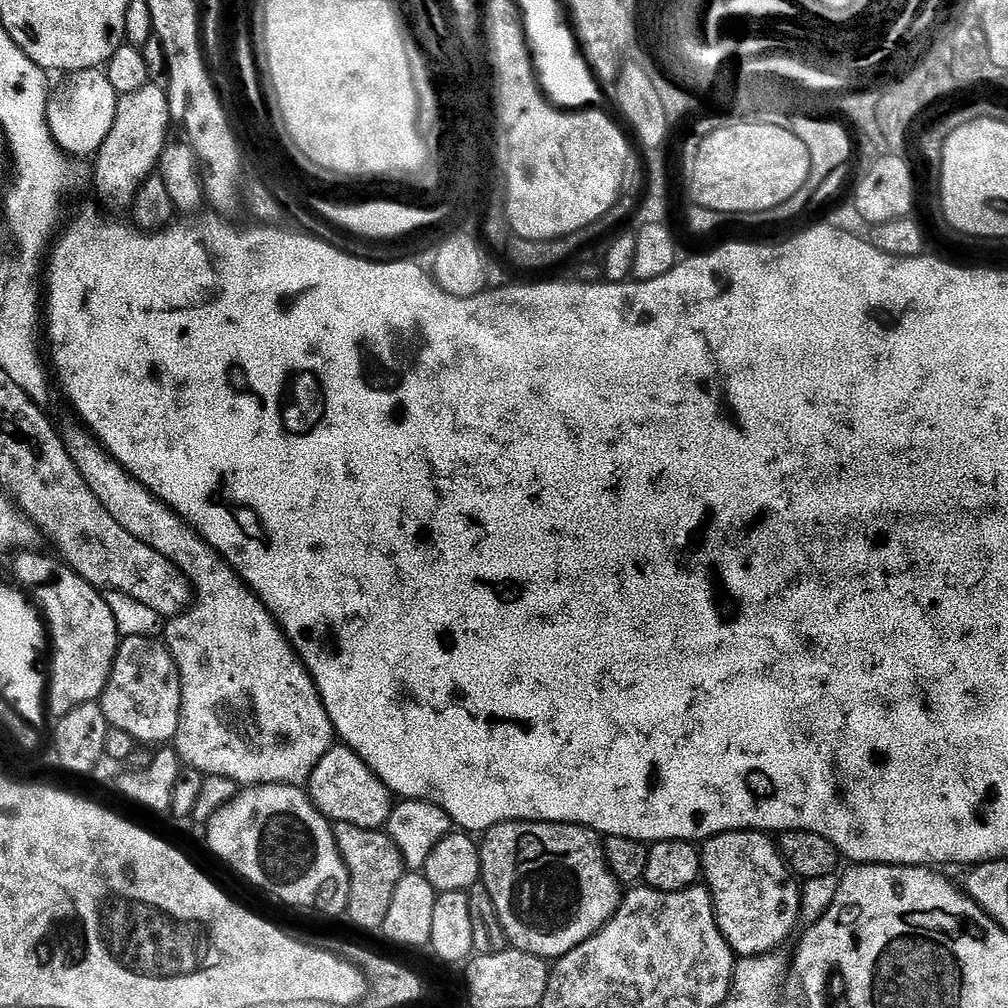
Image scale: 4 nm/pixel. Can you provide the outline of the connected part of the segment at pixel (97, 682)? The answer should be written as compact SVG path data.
M21 551L14 563L16 576L25 589L40 588L38 604L46 617L54 650L56 646L56 657L50 660L50 687L46 696L51 714L59 718L78 706L99 701L104 695L122 637L105 593L77 574L71 564L60 558L43 556L38 551Z

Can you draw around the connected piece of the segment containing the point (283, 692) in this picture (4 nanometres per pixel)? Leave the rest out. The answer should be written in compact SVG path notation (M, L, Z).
M79 427L73 432L63 433L64 443L68 446L70 458L74 458L74 464L94 494L120 526L134 534L138 542L146 542L146 546L158 550L158 554L174 562L194 585L194 596L198 602L171 621L172 629L166 635L172 656L180 665L180 681L184 690L184 714L180 721L180 733L174 741L181 761L200 773L225 776L240 786L303 785L321 758L334 747L332 713L308 664L301 660L293 641L289 640L272 609L245 583L241 573L235 567L232 569L224 561L227 559L177 509L169 506L167 500L161 500L149 485L136 479L115 456L111 456L87 427Z

